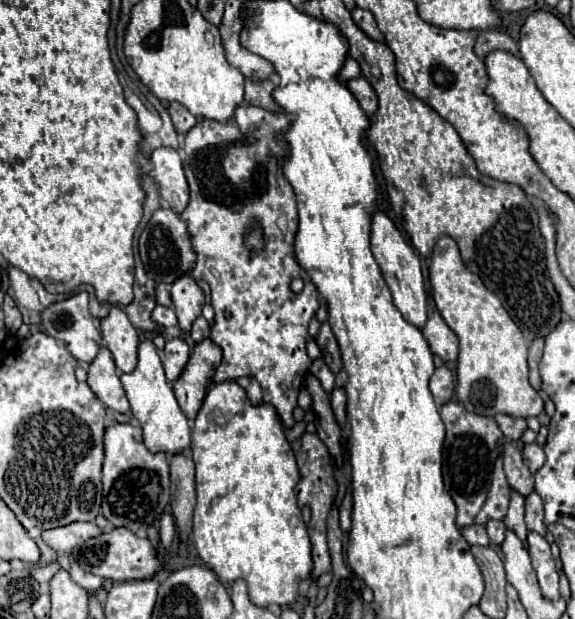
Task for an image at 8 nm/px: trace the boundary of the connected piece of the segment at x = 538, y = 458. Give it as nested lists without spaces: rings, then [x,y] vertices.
[[[537,443],[525,445],[523,461],[525,461],[525,465],[529,467],[531,473],[537,473],[543,467],[543,463],[545,463],[545,453],[543,453],[543,449]]]

